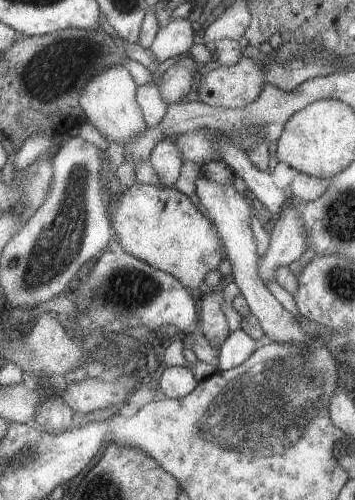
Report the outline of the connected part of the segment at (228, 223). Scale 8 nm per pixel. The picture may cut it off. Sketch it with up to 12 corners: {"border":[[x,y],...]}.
{"border":[[194,180],[231,265],[231,280],[274,342],[300,325],[257,274],[247,194]]}

